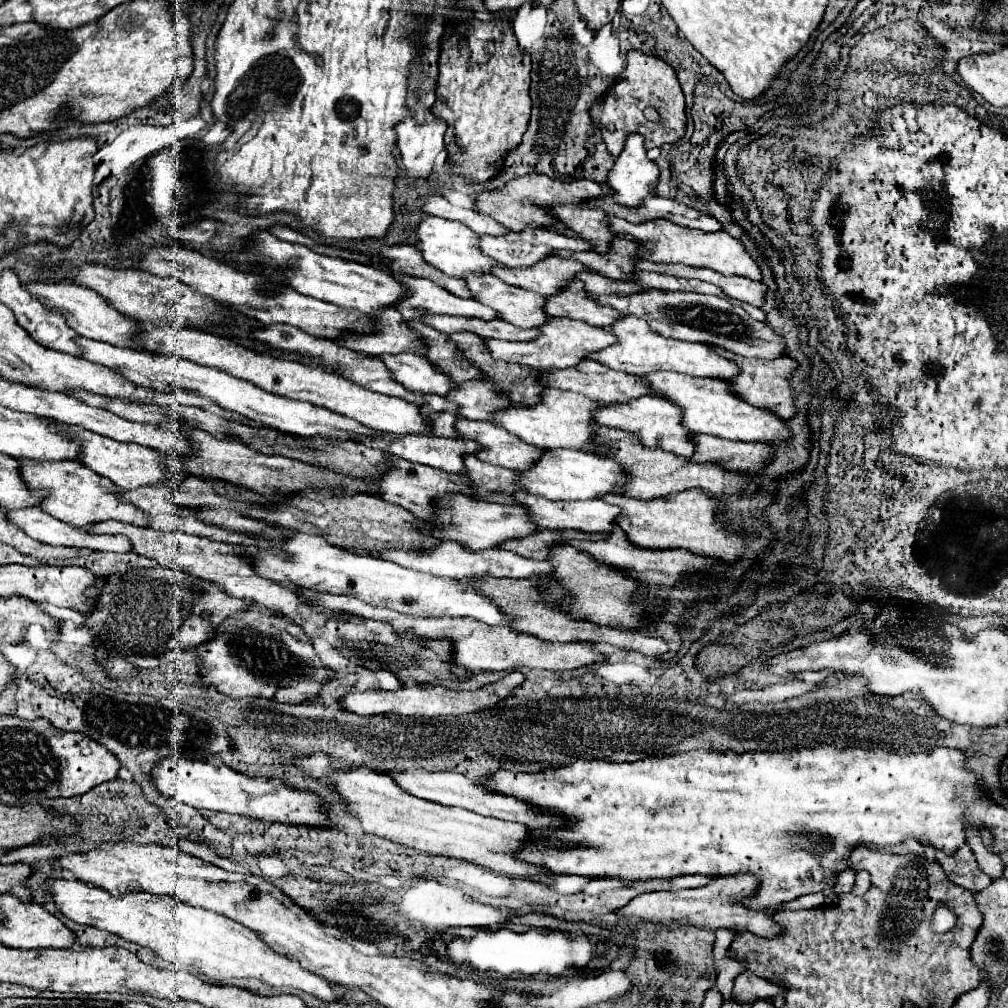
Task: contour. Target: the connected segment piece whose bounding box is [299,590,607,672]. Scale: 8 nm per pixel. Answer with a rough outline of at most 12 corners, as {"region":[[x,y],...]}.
{"region":[[299,590],[313,604],[449,638],[469,672],[573,670],[605,662],[589,642],[545,642],[473,618],[415,618]]}

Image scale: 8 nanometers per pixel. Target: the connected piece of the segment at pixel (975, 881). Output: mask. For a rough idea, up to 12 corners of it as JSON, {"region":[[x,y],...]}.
{"region":[[963,846],[937,858],[959,886],[979,892],[993,880],[981,872],[973,852]]}

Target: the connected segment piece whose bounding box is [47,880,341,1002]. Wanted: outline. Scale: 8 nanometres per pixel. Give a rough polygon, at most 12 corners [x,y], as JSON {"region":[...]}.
{"region":[[49,880],[57,908],[213,982],[341,996],[213,910]]}

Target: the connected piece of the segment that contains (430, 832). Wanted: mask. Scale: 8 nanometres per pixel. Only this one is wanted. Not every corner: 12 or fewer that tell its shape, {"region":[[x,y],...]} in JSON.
{"region":[[333,770],[367,834],[481,864],[497,874],[553,874],[515,858],[529,828],[421,800],[389,774]]}

